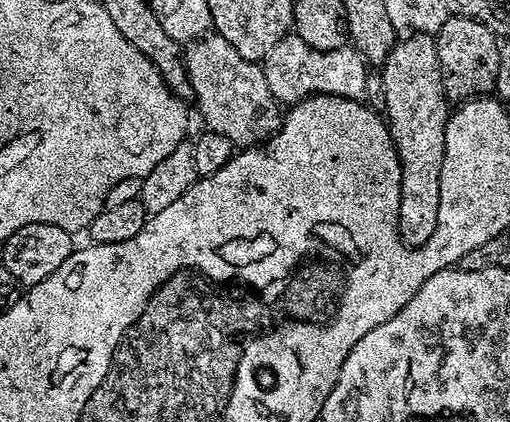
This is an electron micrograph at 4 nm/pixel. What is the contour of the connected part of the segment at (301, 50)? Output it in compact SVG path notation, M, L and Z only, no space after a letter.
M295 31L288 32L282 39L278 39L278 43L274 43L270 55L266 55L263 59L262 68L266 75L266 87L270 87L270 95L284 107L291 107L297 101L317 93L328 93L332 97L363 98L363 93L368 89L368 72L370 72L364 56L355 47L318 51L310 47L310 43L306 43L306 39L299 37Z

